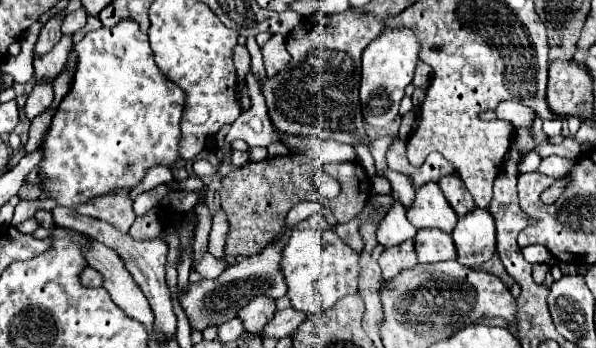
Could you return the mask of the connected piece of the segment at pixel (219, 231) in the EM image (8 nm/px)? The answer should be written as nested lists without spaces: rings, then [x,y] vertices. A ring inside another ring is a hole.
[[[218,209],[216,215],[214,215],[214,221],[212,221],[212,231],[210,231],[210,239],[208,239],[208,251],[214,257],[224,261],[226,261],[224,253],[226,235],[228,235],[228,219],[226,219],[226,213],[222,213]]]

